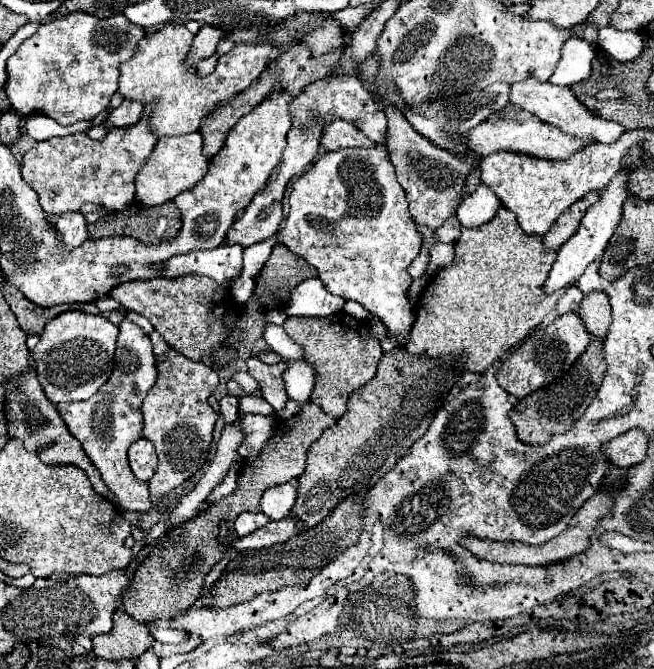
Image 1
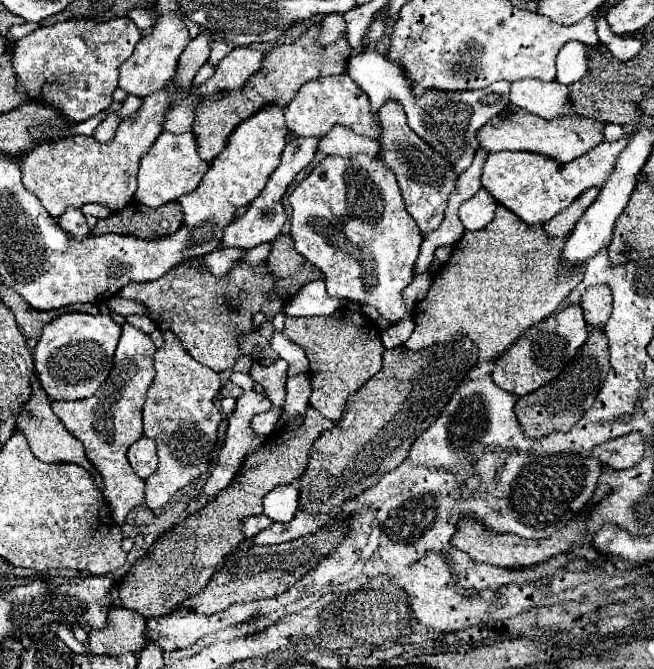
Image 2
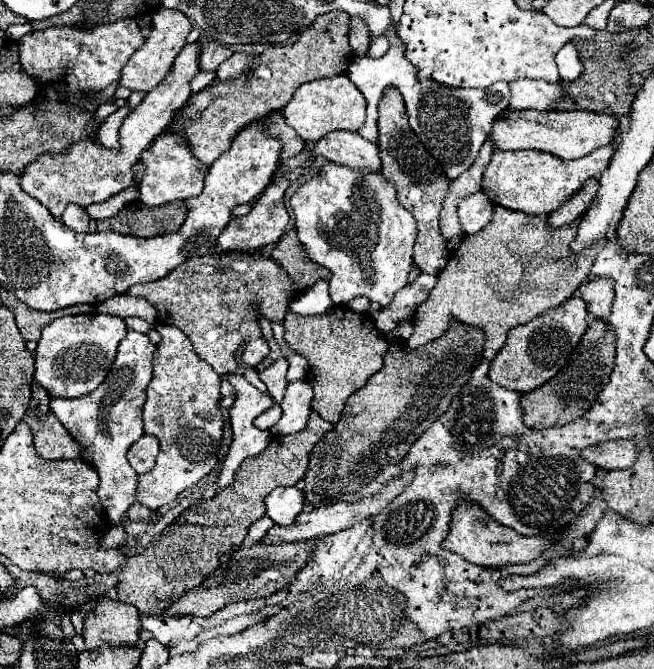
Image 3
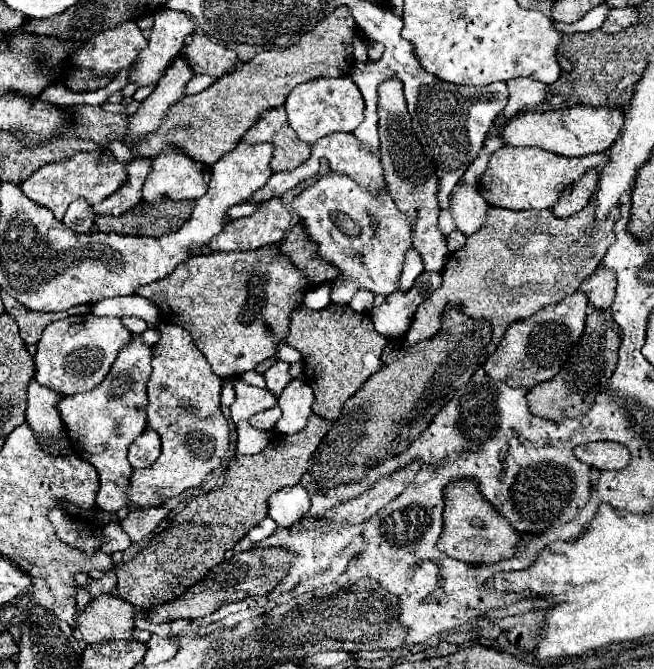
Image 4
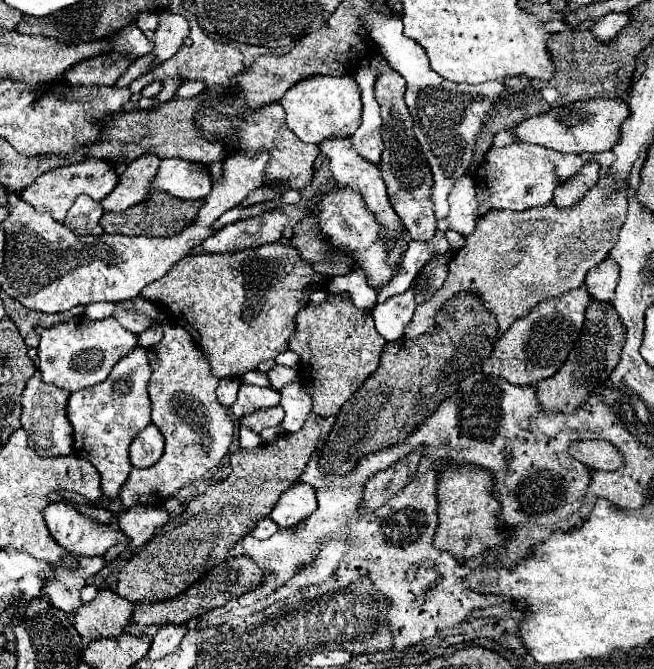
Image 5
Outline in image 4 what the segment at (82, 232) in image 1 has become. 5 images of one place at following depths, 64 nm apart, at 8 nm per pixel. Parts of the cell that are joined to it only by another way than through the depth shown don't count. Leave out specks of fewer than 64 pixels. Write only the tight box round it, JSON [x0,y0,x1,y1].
[66,198,96,232]

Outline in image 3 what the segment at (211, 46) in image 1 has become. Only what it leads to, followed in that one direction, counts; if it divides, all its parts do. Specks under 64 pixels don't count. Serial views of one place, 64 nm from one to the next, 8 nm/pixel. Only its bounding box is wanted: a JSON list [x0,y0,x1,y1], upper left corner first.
[22,42,200,218]

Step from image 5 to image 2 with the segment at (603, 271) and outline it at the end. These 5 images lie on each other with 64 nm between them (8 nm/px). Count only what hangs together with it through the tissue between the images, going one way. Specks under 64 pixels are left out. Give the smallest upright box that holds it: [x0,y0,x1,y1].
[580,286,612,330]

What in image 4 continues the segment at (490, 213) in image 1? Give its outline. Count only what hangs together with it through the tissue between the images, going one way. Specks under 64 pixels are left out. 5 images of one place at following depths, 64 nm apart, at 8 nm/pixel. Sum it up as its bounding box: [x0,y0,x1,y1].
[452,186,490,236]

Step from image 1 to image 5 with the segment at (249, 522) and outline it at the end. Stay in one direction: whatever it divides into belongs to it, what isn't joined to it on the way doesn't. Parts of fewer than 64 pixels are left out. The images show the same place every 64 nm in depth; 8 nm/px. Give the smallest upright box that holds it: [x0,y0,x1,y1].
[252,518,278,540]

